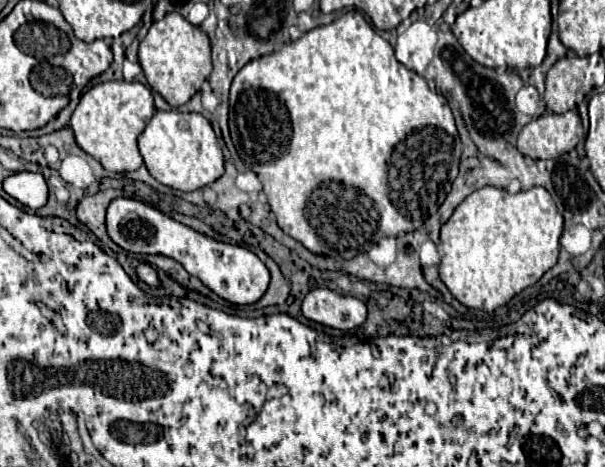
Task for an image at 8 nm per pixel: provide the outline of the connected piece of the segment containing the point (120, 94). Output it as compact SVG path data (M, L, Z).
M107 81L93 85L81 95L79 105L71 117L71 127L77 145L95 157L103 169L111 173L135 171L143 165L143 157L137 149L137 137L143 133L147 121L153 117L155 105L149 87L137 81Z

